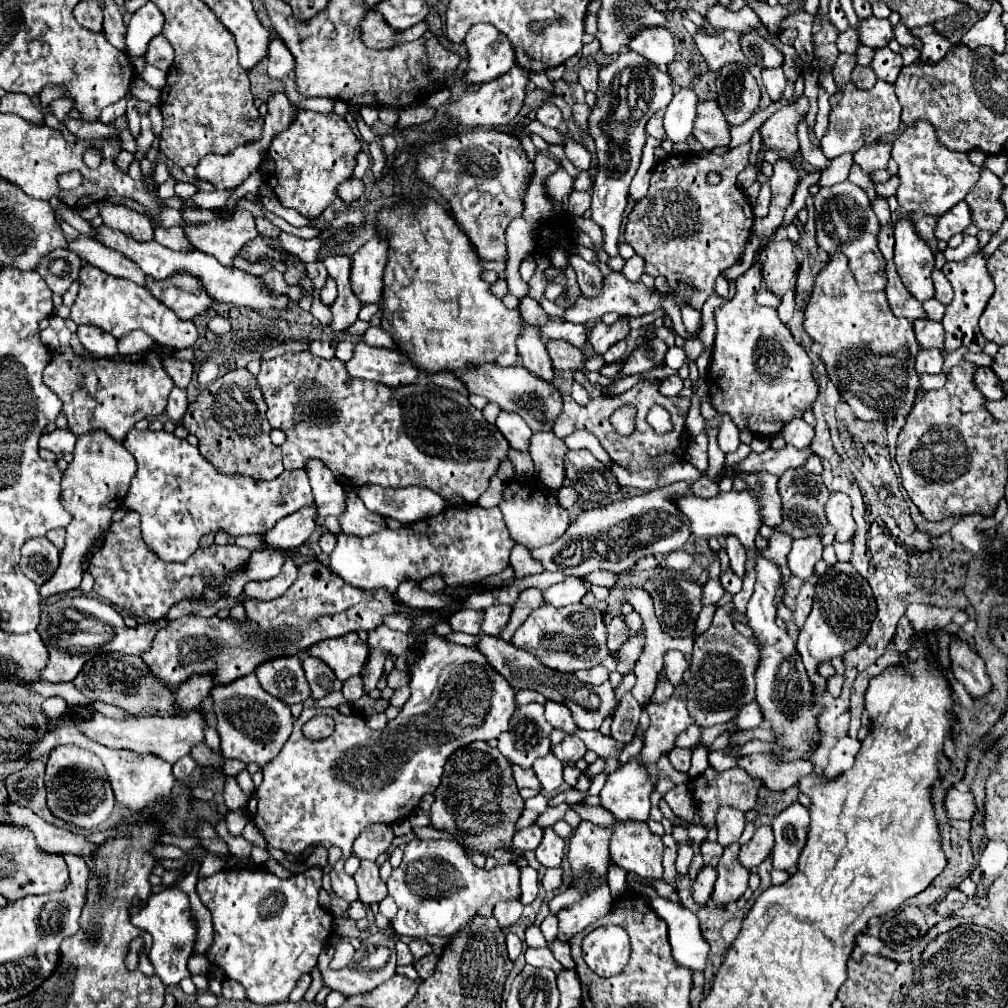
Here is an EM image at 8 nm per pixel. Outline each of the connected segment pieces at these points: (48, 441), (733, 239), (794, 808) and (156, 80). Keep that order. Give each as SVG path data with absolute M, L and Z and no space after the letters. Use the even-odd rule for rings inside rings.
M56 429L52 433L44 433L40 437L40 447L42 449L48 449L56 455L64 455L64 453L72 453L74 451L74 445L76 445L76 435L72 431L62 431L62 429Z
M738 145L730 149L724 155L710 153L706 157L696 157L692 153L688 155L672 155L660 161L654 169L654 175L650 179L650 193L642 201L634 205L634 209L628 215L626 233L624 239L632 249L644 259L646 273L652 277L664 275L670 287L678 287L680 283L692 287L692 295L686 299L686 303L692 309L702 309L704 301L714 293L714 281L716 277L730 267L734 261L738 261L738 255L742 255L742 243L746 243L752 225L754 225L754 213L752 205L748 203L742 189L736 185L736 177L740 171L748 167L748 155L750 145ZM710 171L722 173L722 181L718 185L708 185L706 175Z
M798 801L786 807L772 821L774 847L770 853L770 861L774 869L788 871L798 863L798 855L806 845L808 829L810 829L808 809L802 807Z
M146 63L144 65L144 71L140 73L140 77L148 83L148 85L152 85L154 89L162 89L164 85L166 85L166 73L164 71L160 71L158 67L154 67L154 65L150 65L150 63Z

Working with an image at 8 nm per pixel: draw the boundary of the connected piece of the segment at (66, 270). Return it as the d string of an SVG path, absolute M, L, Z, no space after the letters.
M62 249L46 255L46 259L42 259L36 271L42 275L52 293L62 295L78 279L80 267L82 267L80 257L74 251Z

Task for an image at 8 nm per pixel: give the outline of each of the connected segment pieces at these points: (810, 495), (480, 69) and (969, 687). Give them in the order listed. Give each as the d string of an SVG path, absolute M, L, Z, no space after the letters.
M806 467L788 469L778 479L778 493L782 499L782 523L776 525L774 531L788 533L794 539L820 535L820 529L828 523L826 513L824 513L824 505L826 505L826 499L830 497L830 491L826 489L822 477L810 473Z
M490 23L470 27L464 45L468 49L468 67L462 75L464 83L490 83L506 75L514 65L514 51L510 51L508 39Z
M954 637L950 643L950 669L954 677L964 683L966 691L972 697L980 697L982 693L986 693L986 689L990 689L986 667L980 655L958 637Z

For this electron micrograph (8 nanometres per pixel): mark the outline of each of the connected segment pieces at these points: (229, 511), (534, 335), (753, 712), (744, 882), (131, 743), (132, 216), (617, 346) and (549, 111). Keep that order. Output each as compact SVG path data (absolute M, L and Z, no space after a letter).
M132 429L124 439L126 449L134 455L138 463L138 471L130 483L130 489L124 497L124 507L130 511L140 513L142 521L142 537L150 545L150 549L156 555L162 555L164 561L186 561L196 549L200 537L208 533L226 531L230 537L240 535L264 535L268 529L276 525L278 519L298 511L300 507L310 505L312 493L308 489L308 477L304 469L296 471L282 471L272 481L258 481L246 475L226 475L216 471L198 451L198 447L192 447L186 439L178 439L174 433L166 431L136 431Z
M522 319L522 329L516 339L518 353L522 357L522 365L528 371L534 371L534 375L550 381L554 377L554 367L550 361L550 355L546 351L546 345L540 337L540 327L532 325Z
M754 701L752 705L742 707L742 711L740 711L740 715L734 719L734 723L736 723L736 729L738 729L738 731L748 731L748 729L758 727L758 725L762 723L762 717L758 715L758 705L756 705L756 701Z
M738 843L724 847L724 855L720 857L720 861L716 865L718 879L716 879L714 891L710 895L710 899L714 901L716 907L726 907L728 903L738 901L742 897L742 893L748 889L750 871L740 867L738 849L740 849Z
M90 711L90 717L74 719L74 725L88 739L106 745L110 749L128 749L142 755L156 755L168 763L176 763L180 757L190 753L194 743L204 741L204 725L206 717L200 711L190 711L186 717L156 717L156 715L134 715L122 721L116 721L100 711Z
M104 203L104 207L100 209L100 217L104 219L104 223L108 227L122 231L136 241L152 241L154 239L154 225L150 223L150 219L144 213L138 213L130 207Z
M626 341L614 343L614 347L610 347L602 357L604 357L604 363L616 363L616 361L624 359L626 357Z
M544 103L544 105L536 111L536 119L538 119L542 125L546 125L546 127L556 129L556 127L560 125L560 121L562 121L562 113L560 113L560 109L558 109L556 105Z

